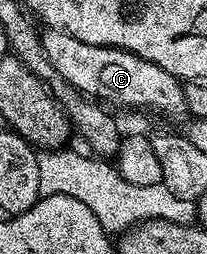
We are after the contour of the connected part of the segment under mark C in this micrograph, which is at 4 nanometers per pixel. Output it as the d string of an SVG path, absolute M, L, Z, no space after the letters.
M46 28L41 33L41 43L43 51L47 51L47 59L51 59L51 67L55 67L55 71L59 71L59 75L63 75L67 83L71 83L85 96L94 98L109 107L122 105L125 109L150 109L151 112L162 113L165 117L186 116L182 82L175 75L163 71L163 67L147 59L139 59L125 49L116 49L110 45L83 43L83 39L75 39L75 35L65 33L62 29Z

